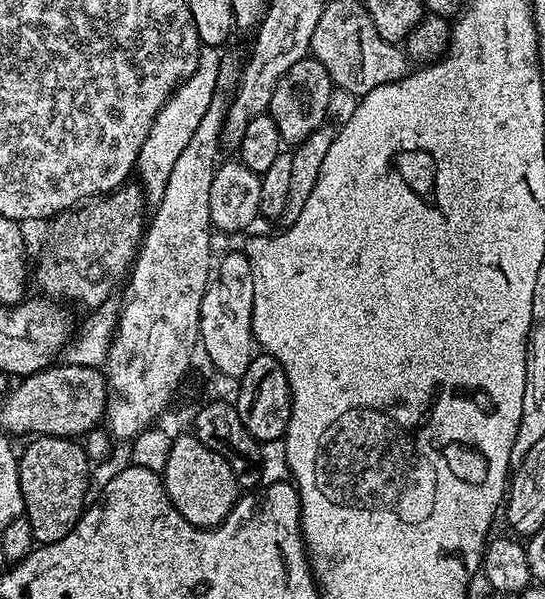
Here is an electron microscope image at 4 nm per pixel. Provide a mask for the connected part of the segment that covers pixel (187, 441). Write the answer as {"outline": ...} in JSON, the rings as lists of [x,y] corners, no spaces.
{"outline":[[[185,432],[173,439],[161,480],[176,512],[180,512],[180,516],[184,516],[184,520],[188,520],[193,526],[209,528],[219,526],[238,502],[240,489],[238,490],[238,478],[233,469],[235,467],[229,458],[200,444],[193,433]]]}

